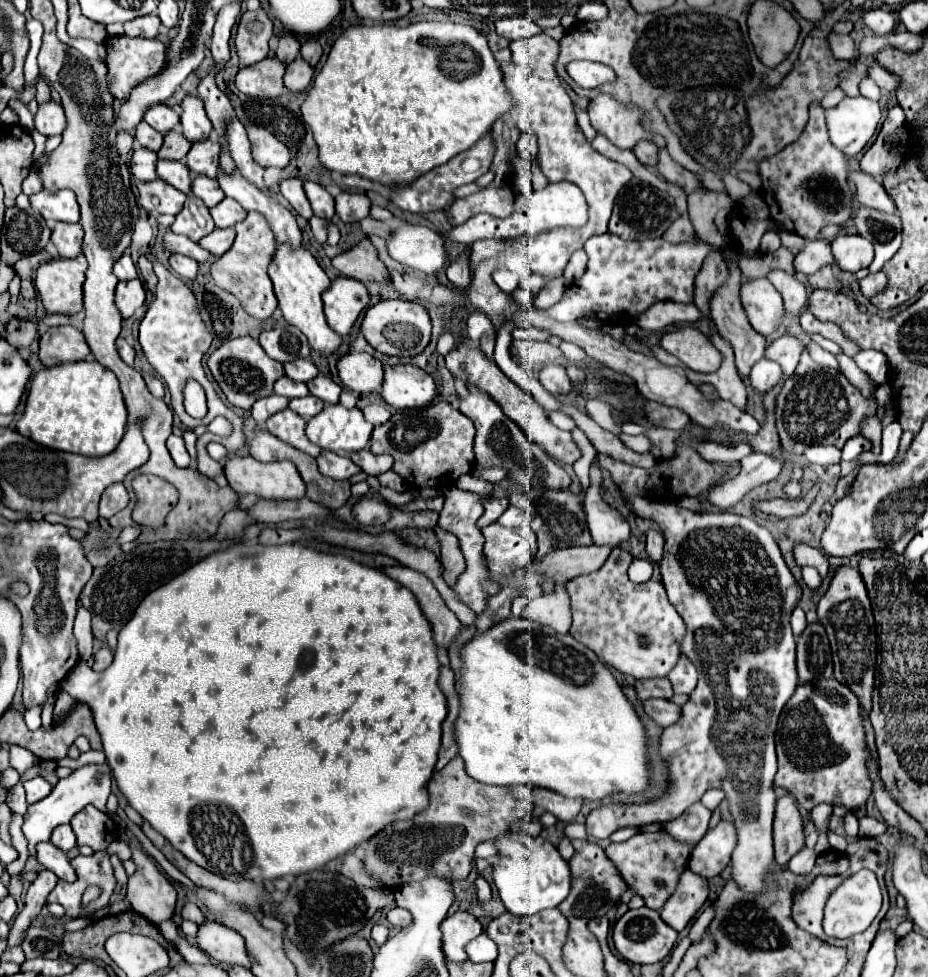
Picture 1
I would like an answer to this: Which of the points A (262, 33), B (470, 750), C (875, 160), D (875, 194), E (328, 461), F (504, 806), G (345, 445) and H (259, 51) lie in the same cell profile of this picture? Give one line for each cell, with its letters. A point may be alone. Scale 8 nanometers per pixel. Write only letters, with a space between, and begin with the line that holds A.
A H
B
C
D
E
F
G

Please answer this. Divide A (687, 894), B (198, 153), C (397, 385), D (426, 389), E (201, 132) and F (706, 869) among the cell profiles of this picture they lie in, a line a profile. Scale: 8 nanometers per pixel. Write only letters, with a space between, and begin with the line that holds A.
A
B
C D
E
F

